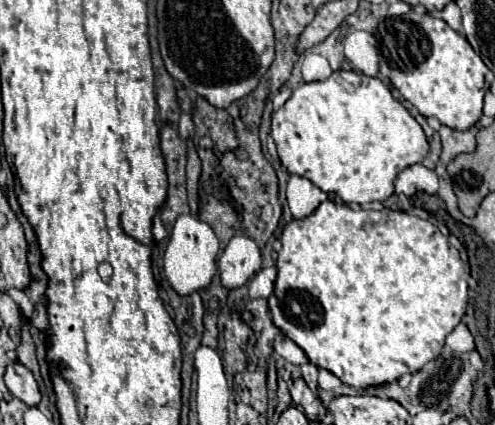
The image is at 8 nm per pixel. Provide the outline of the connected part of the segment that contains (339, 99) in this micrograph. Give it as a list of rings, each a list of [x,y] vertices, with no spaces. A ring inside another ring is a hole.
[[[343,69],[333,71],[333,75],[325,81],[303,83],[301,87],[297,87],[289,101],[273,113],[271,137],[275,139],[279,159],[283,159],[283,165],[289,173],[307,177],[321,191],[331,193],[345,203],[357,205],[365,205],[371,201],[383,203],[393,195],[395,177],[403,169],[421,163],[429,153],[429,143],[421,125],[391,95],[389,87],[381,79]]]

